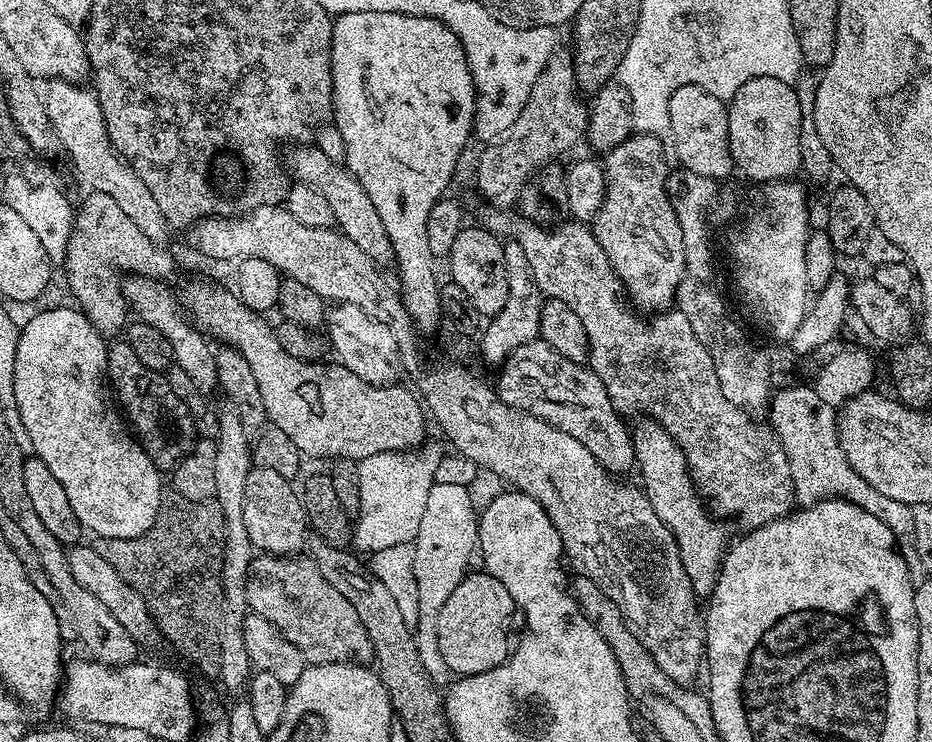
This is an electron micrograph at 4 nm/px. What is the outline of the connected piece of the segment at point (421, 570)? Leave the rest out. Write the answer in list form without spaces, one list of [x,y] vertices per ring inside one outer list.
[[[437,482],[430,486],[426,510],[412,549],[414,578],[418,581],[418,626],[414,633],[418,658],[422,658],[422,666],[431,680],[435,676],[445,676],[451,681],[454,674],[442,659],[442,650],[438,650],[438,610],[442,610],[446,598],[450,598],[454,586],[468,575],[468,563],[478,552],[478,504],[476,508],[471,494],[462,485]]]

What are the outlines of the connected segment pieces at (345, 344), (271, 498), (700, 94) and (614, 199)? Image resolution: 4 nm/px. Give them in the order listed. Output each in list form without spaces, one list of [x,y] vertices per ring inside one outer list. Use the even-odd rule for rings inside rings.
[[[333,303],[329,308],[332,309],[326,312],[326,340],[331,351],[332,348],[336,351],[335,359],[371,384],[387,386],[397,383],[396,375],[402,372],[402,365],[390,330],[353,304]]]
[[[255,466],[246,474],[242,522],[246,522],[246,534],[250,534],[253,549],[269,556],[295,557],[299,553],[296,551],[305,547],[310,535],[301,493],[287,487],[282,474]]]
[[[697,84],[678,86],[670,94],[668,117],[672,131],[675,159],[680,160],[685,173],[693,172],[707,180],[724,182],[733,175],[734,165],[728,137],[728,105]]]
[[[633,134],[603,153],[604,201],[590,222],[592,232],[598,238],[598,246],[602,246],[606,258],[610,260],[614,274],[624,286],[627,299],[644,314],[659,314],[673,307],[685,271],[683,234],[673,201],[668,201],[668,184],[664,181],[668,176],[667,163],[664,145],[656,136]]]

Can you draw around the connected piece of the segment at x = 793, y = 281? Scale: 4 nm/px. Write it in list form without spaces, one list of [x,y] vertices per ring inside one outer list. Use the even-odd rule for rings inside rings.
[[[787,178],[765,183],[760,188],[760,196],[755,201],[759,211],[748,222],[743,223],[741,235],[727,235],[728,252],[732,255],[730,270],[738,282],[741,298],[739,303],[748,307],[748,312],[776,340],[791,341],[794,330],[802,322],[804,313],[810,307],[810,289],[806,282],[806,242],[810,225],[808,225],[808,196],[799,184],[799,179]]]

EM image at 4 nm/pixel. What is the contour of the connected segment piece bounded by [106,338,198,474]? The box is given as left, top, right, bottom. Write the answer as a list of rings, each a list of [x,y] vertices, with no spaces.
[[[116,338],[108,344],[106,380],[131,431],[154,462],[154,466],[160,469],[161,473],[171,473],[181,458],[192,451],[198,433],[197,421],[192,411],[185,406],[182,398],[178,398],[178,394],[174,394],[174,390],[170,390],[167,375],[150,370],[150,366],[146,366],[134,355],[134,350],[130,350],[127,339]]]

